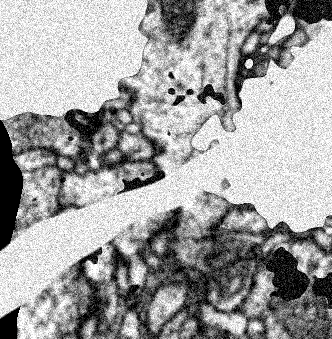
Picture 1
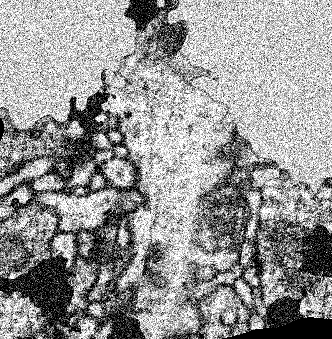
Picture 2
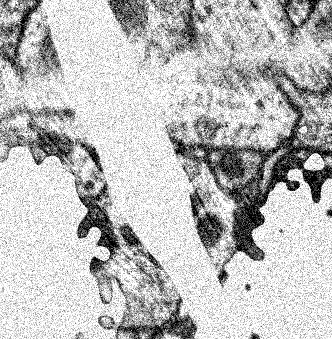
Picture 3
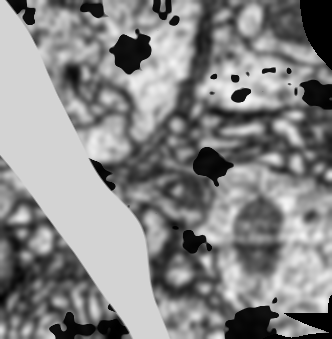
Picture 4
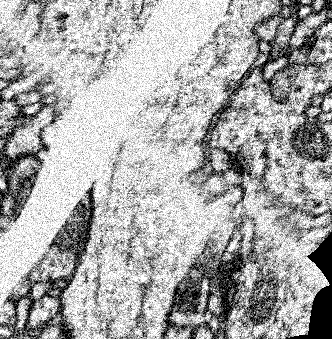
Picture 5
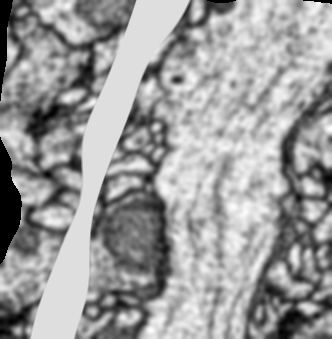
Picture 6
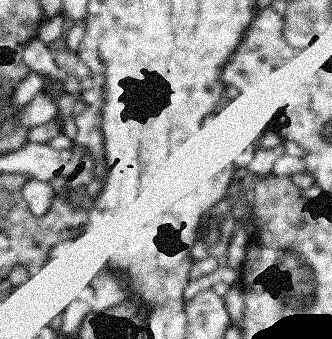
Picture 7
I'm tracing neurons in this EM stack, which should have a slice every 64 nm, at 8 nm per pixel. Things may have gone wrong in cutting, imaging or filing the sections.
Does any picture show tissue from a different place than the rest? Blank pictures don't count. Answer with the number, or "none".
3

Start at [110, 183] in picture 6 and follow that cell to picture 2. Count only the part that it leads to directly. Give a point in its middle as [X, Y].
[116, 170]

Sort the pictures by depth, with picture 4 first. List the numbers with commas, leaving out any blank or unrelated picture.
4, 1, 2, 7, 5, 6

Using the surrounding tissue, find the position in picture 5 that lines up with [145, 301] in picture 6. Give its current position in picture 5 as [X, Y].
[60, 288]

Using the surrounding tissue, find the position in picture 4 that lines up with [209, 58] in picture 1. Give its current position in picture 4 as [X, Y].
[177, 8]

